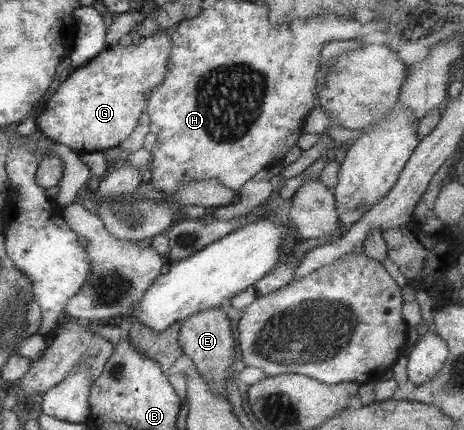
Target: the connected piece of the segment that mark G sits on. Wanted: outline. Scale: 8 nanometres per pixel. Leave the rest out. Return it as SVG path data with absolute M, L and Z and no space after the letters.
M168 30L150 34L138 44L121 46L118 43L104 48L85 66L79 66L69 73L66 79L56 88L35 116L36 130L57 144L63 144L75 152L105 152L117 147L137 126L140 115L146 110L147 92L161 82L165 74L165 63L171 41Z

